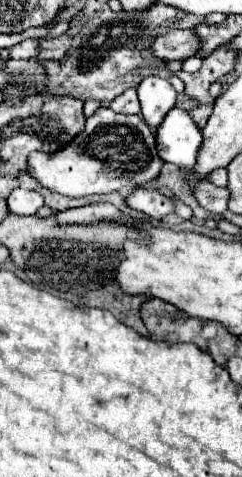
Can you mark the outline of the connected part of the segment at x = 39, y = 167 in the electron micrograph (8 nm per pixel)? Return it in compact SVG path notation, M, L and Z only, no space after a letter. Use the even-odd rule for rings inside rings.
M100 107L96 109L94 115L86 119L86 129L64 149L56 153L32 153L28 161L30 175L42 183L44 187L68 195L68 197L86 197L86 195L98 195L98 193L112 193L122 187L144 187L150 181L154 181L160 175L164 161L156 153L156 141L152 129L144 123L140 115L122 115L114 113L110 107Z

